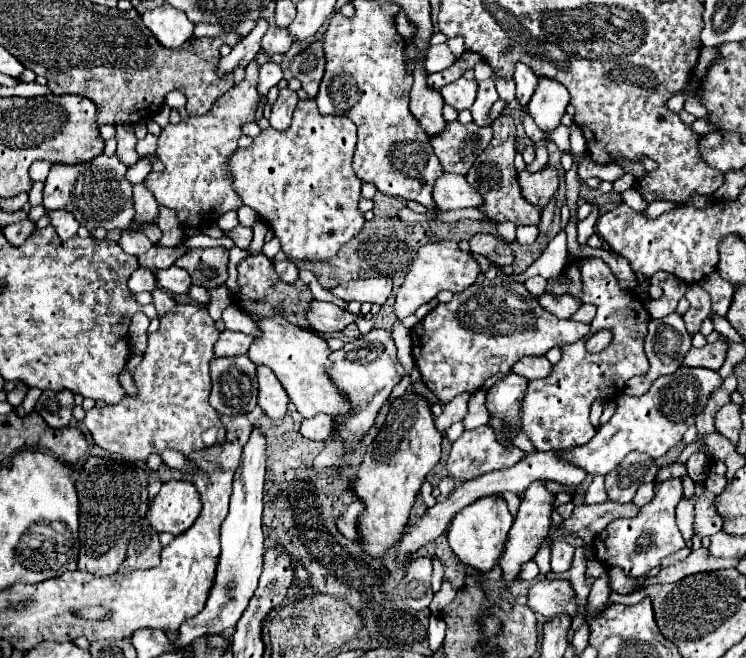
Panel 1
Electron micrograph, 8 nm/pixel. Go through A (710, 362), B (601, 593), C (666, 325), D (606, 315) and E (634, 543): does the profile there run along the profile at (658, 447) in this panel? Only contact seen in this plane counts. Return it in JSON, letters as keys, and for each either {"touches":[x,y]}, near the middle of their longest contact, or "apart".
{"A":{"touches":[699,367]},"B":"apart","C":{"touches":[651,384]},"D":{"touches":[582,444]},"E":"apart"}

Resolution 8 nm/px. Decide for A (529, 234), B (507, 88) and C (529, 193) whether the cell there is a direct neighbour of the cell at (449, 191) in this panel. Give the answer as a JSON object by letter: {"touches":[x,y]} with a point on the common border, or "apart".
{"A":"apart","B":"apart","C":"apart"}

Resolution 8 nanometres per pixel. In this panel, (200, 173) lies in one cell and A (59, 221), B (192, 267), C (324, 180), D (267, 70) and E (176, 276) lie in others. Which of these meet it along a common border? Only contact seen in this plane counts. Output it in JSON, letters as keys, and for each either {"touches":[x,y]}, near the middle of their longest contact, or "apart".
{"A":"apart","B":"apart","C":{"touches":[232,178]},"D":{"touches":[257,92]},"E":"apart"}

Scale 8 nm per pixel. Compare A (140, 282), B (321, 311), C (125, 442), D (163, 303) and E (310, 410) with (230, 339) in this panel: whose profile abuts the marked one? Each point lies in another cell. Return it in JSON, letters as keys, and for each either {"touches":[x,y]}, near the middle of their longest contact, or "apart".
{"A":"apart","B":"apart","C":{"touches":[215,343]},"D":"apart","E":{"touches":[250,346]}}

